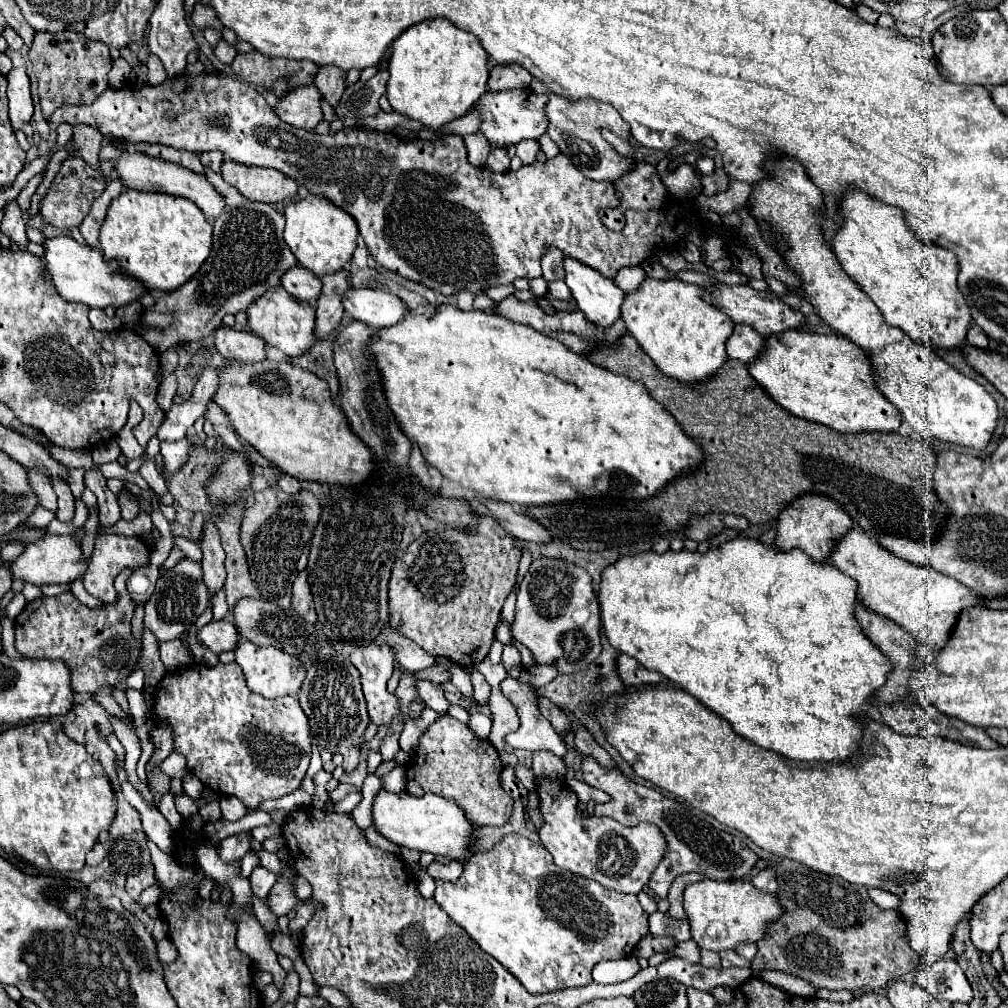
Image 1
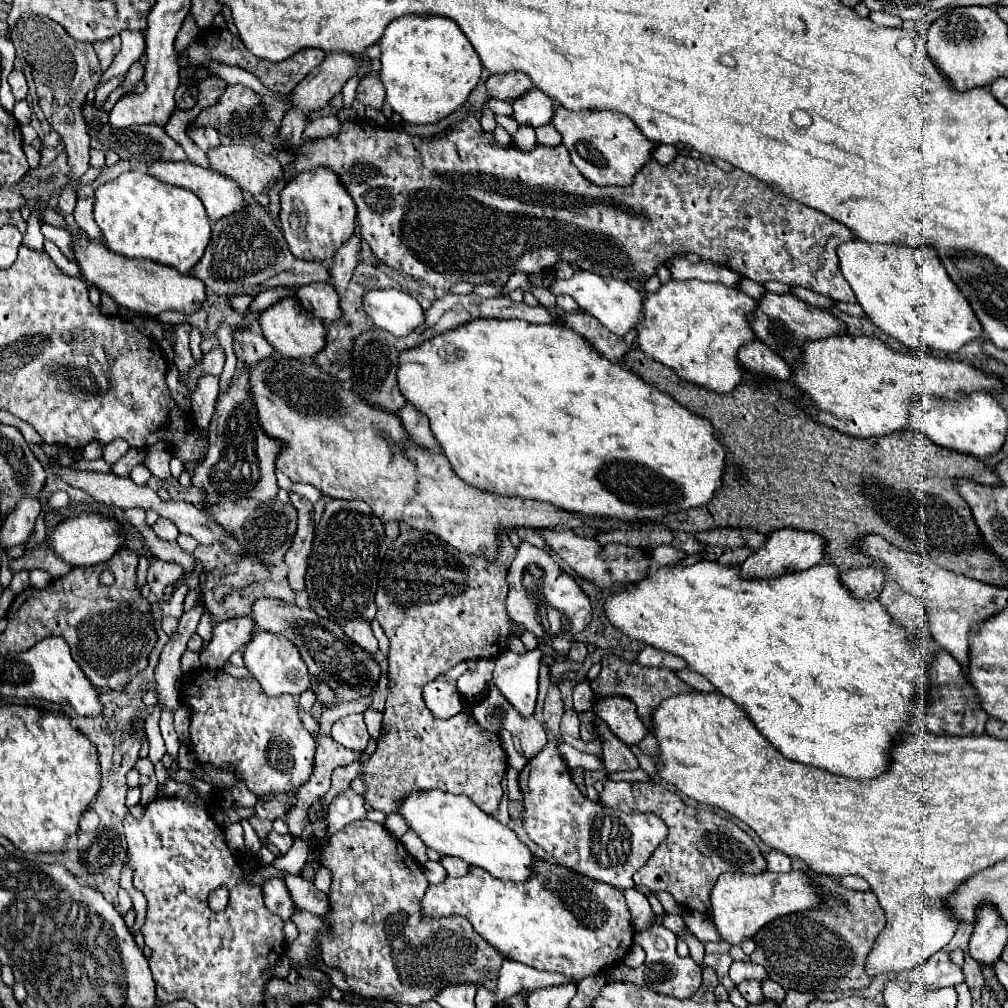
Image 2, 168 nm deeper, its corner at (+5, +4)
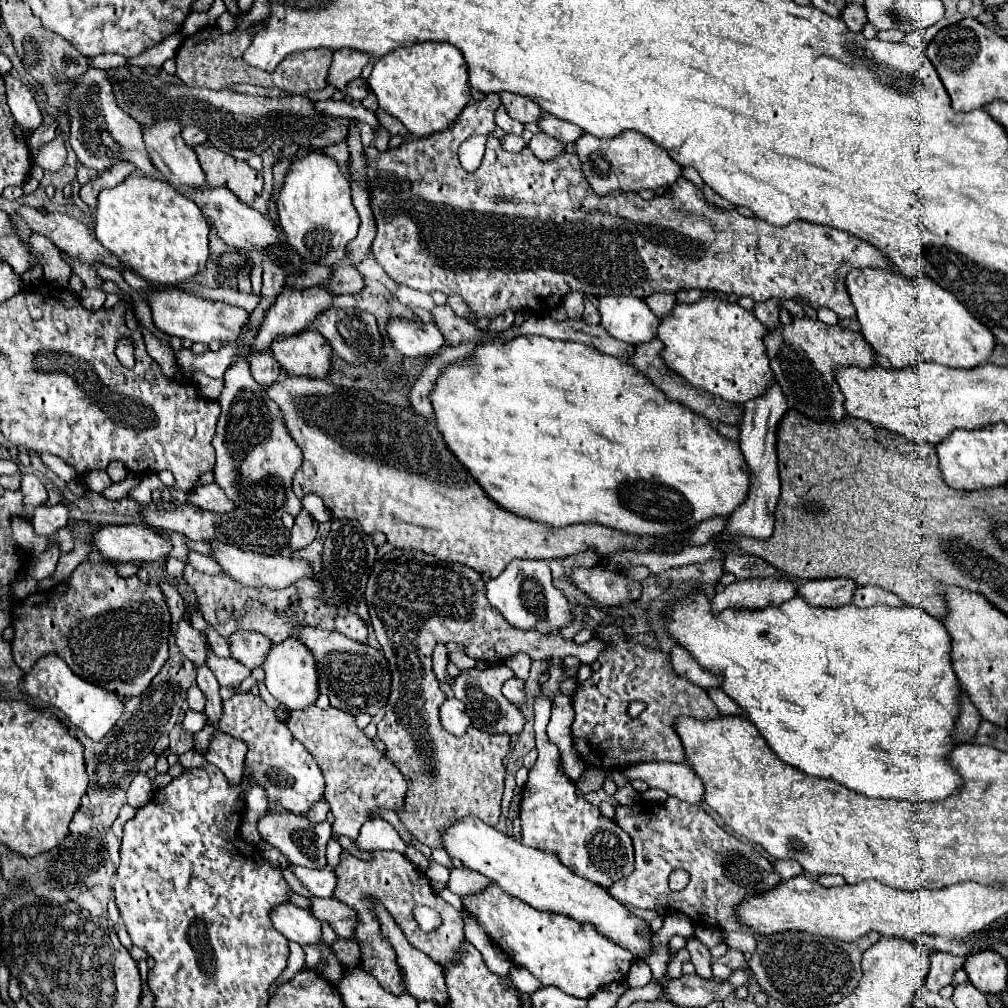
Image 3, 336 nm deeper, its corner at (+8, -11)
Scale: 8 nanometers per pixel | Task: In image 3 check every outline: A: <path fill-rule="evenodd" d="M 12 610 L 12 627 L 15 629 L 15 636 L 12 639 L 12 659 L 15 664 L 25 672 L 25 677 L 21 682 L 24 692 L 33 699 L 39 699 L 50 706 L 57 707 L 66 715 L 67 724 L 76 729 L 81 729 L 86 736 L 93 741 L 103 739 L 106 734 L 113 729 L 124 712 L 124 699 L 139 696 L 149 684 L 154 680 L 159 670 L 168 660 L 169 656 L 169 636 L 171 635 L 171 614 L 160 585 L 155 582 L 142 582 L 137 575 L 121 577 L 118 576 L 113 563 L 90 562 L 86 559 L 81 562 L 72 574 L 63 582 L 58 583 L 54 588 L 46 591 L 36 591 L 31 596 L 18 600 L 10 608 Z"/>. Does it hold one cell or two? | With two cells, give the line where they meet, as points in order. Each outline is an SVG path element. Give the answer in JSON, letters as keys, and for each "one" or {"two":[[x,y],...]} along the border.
{"A":{"two":[[26,673],[43,655],[56,654],[77,675],[118,694],[123,699]]}}

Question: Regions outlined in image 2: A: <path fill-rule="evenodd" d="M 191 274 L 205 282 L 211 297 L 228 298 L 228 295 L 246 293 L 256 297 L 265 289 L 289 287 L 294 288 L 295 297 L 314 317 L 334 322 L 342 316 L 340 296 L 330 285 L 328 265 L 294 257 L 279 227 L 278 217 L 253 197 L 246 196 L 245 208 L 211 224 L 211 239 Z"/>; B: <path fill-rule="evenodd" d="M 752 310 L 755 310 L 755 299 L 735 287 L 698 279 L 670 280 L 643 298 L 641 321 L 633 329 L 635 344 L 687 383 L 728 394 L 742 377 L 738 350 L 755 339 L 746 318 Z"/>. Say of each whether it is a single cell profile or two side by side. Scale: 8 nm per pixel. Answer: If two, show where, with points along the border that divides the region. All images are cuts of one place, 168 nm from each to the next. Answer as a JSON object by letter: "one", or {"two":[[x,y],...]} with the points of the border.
{"A":{"two":[[329,282],[314,281],[294,288]]},"B":"one"}

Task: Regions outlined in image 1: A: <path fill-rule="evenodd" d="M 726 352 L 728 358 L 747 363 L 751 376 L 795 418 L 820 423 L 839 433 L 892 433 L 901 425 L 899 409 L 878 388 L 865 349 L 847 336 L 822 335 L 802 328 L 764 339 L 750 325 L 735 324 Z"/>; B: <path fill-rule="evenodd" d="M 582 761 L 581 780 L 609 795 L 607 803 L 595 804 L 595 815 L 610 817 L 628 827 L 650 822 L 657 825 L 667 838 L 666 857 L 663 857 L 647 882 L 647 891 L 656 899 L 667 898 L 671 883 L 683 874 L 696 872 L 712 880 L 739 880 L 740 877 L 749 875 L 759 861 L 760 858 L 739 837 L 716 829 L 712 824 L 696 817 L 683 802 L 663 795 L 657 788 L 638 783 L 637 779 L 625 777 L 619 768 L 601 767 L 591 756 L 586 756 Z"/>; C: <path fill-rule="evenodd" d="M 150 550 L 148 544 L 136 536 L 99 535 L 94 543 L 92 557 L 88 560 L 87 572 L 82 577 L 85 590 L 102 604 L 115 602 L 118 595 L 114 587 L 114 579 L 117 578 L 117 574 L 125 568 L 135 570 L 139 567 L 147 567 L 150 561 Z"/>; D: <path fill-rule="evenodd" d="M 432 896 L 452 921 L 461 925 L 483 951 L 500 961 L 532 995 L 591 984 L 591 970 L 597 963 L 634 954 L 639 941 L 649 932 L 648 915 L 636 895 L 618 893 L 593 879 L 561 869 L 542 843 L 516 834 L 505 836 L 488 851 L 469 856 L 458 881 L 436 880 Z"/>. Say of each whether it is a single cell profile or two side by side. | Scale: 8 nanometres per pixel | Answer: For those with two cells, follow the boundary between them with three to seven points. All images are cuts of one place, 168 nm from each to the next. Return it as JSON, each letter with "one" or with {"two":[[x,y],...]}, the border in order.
{"A":{"two":[[766,339],[763,351],[748,364]]},"B":"one","C":"one","D":"one"}

